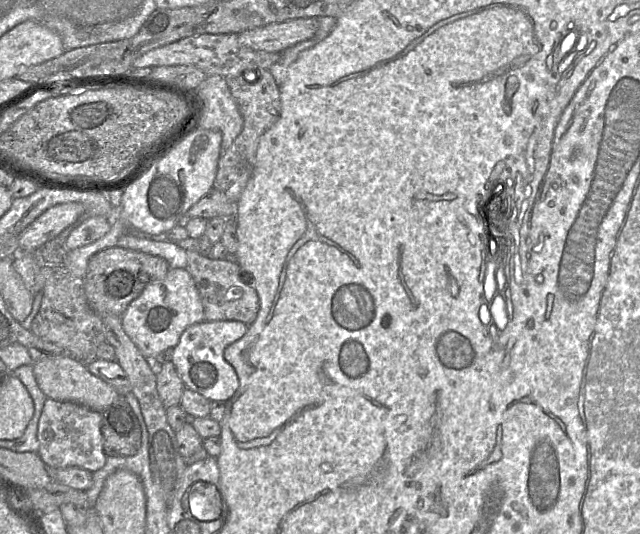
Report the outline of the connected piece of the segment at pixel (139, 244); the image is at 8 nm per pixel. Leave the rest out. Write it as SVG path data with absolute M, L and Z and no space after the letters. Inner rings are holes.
M125 232L119 237L117 246L162 257L168 262L170 268L187 266L186 251L170 241L156 241Z

